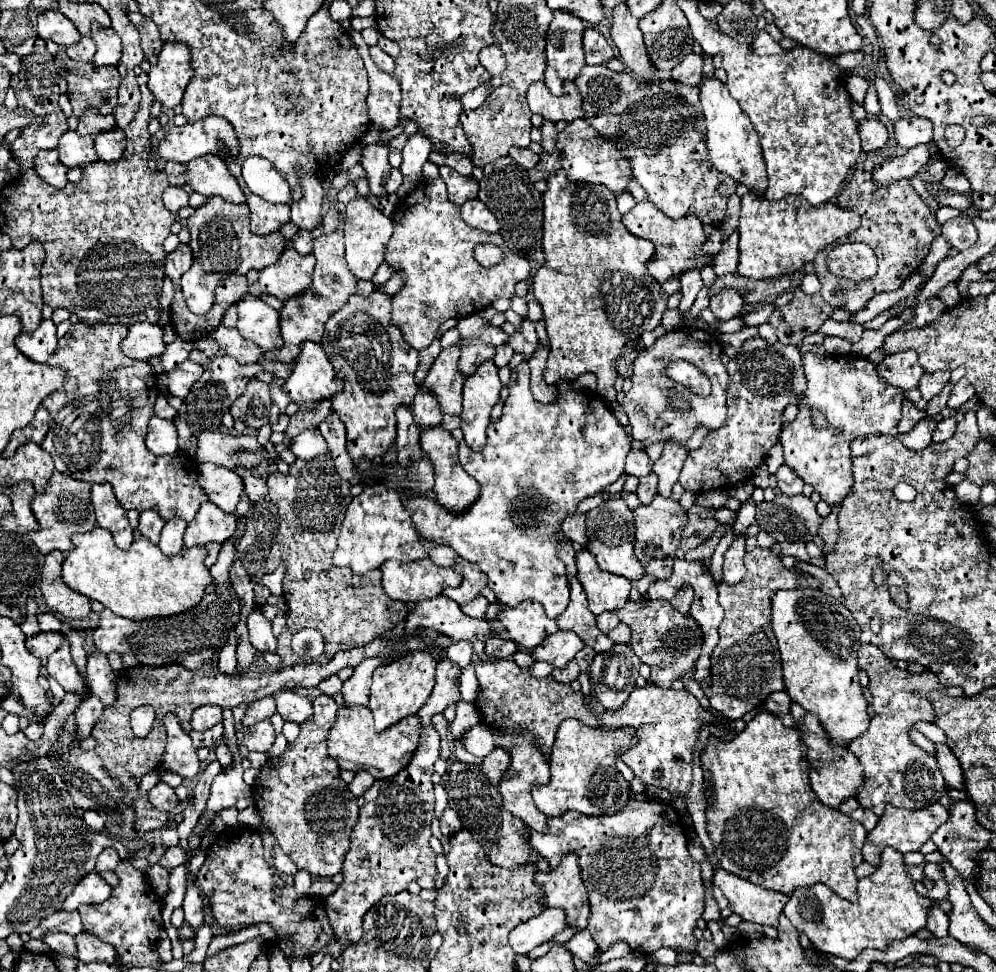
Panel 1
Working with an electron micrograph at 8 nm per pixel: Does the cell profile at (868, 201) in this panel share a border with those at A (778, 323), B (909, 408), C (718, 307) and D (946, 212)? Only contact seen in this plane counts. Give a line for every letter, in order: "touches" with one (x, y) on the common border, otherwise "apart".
A: touches (826, 300)
B: apart
C: apart
D: touches (936, 219)

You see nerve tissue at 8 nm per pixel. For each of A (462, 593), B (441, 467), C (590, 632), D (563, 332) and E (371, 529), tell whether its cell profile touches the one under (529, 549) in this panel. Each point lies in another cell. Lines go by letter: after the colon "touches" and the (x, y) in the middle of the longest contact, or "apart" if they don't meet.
A: touches (481, 570)
B: touches (472, 477)
C: touches (569, 600)
D: touches (601, 398)
E: touches (411, 514)

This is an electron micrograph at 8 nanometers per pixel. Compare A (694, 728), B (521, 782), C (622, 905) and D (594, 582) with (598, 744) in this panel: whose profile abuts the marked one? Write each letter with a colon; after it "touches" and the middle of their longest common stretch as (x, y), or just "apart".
A: touches (624, 726)
B: touches (541, 784)
C: touches (590, 815)
D: apart

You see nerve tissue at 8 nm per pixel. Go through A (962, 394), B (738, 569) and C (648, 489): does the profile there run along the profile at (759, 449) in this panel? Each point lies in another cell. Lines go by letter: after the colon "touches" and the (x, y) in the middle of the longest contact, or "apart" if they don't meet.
A: apart
B: apart
C: apart

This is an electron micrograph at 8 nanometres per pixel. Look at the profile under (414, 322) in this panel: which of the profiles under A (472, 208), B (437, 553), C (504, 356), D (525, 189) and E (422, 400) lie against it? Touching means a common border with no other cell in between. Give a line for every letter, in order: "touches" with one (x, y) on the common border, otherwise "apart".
A: touches (472, 226)
B: apart
C: apart
D: touches (515, 252)
E: apart

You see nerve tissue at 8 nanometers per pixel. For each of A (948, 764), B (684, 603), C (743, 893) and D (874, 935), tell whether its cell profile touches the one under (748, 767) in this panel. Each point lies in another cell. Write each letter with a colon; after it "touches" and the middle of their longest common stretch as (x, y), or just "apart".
A: apart
B: apart
C: touches (752, 882)
D: touches (832, 891)

